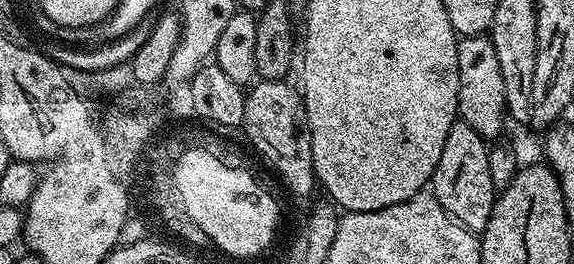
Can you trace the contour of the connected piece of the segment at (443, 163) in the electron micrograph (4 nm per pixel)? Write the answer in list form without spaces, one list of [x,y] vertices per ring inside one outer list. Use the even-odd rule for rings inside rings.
[[[458,120],[454,122],[451,132],[447,132],[447,144],[443,148],[443,156],[439,156],[439,164],[431,183],[431,193],[443,209],[459,224],[474,232],[487,228],[487,220],[491,220],[495,201],[491,168],[487,168],[488,159],[489,146],[486,139],[481,138],[475,128]]]

